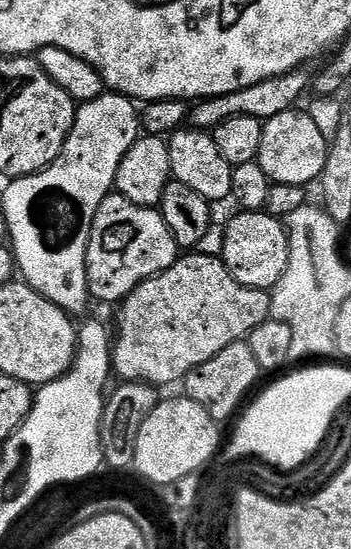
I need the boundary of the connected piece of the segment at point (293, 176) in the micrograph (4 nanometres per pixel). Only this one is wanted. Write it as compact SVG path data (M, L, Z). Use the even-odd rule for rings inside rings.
M292 109L277 113L277 117L266 120L261 133L261 149L257 160L259 167L272 183L307 187L318 180L325 169L329 154L329 140L317 129L313 117L306 110Z

